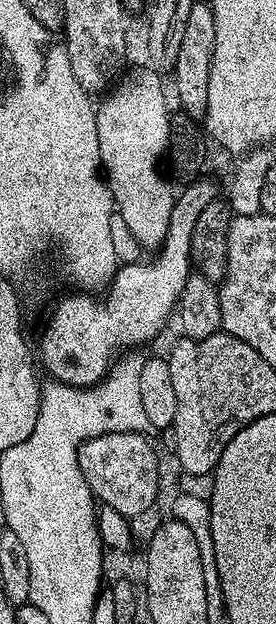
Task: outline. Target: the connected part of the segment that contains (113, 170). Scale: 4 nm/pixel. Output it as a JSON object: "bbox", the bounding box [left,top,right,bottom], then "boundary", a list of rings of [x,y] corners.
{"bbox":[95,68,175,252],"boundary":[[[135,68],[125,76],[123,74],[104,95],[105,100],[98,103],[95,121],[100,167],[116,204],[117,215],[124,219],[125,226],[132,231],[138,244],[144,250],[153,252],[162,247],[168,233],[175,190],[161,172],[161,158],[164,159],[167,153],[168,138],[171,136],[171,111],[165,104],[162,77],[159,78],[156,69],[149,68]]]}

